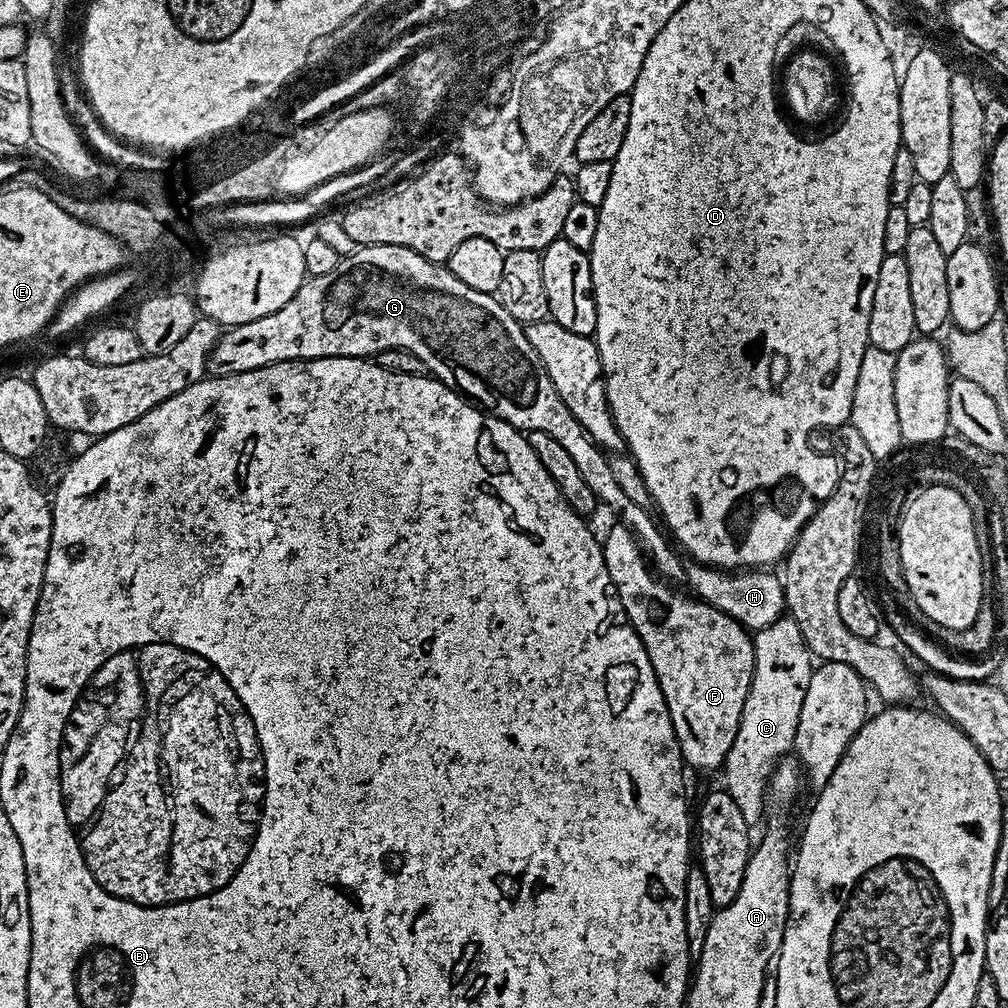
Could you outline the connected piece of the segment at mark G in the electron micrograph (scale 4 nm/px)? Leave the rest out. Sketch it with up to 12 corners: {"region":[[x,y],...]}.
{"region":[[366,244],[207,375],[410,350],[468,403],[558,438],[673,586],[686,564],[493,293]]}

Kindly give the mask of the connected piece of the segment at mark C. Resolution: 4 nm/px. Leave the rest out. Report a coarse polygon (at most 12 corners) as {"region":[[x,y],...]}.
{"region":[[781,618],[755,633],[754,674],[723,787],[763,821],[793,751],[814,657]]}

